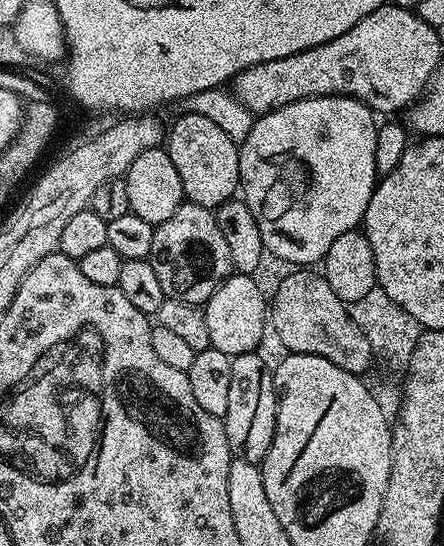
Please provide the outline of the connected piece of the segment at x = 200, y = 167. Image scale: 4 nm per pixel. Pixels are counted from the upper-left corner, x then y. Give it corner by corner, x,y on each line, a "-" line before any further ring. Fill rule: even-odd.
183,112
168,126
164,146
170,152
172,164
176,164
185,201
217,211
218,207
239,193
242,180
239,143
233,142
228,132
224,132
224,128
219,128
213,120
208,120
208,116

